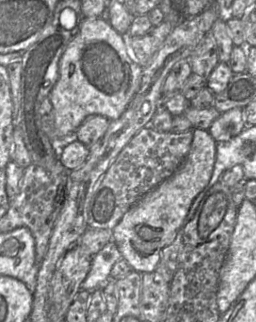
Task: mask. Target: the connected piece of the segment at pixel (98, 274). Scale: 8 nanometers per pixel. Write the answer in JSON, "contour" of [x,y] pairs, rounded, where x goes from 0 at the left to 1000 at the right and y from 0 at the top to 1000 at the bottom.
{"contour":[[[445,748],[418,755],[363,795],[348,848],[316,882],[316,901],[367,904],[398,894],[410,876],[434,870],[430,845],[441,823],[477,801]]]}

